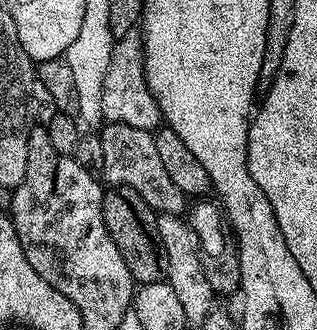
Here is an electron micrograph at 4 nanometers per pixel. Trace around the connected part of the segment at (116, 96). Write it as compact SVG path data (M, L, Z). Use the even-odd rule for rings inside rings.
M134 30L116 37L111 50L111 62L107 62L107 74L103 74L103 110L101 115L108 123L135 126L139 130L148 132L153 132L162 123L159 106L147 86L145 47L141 41L140 31Z

